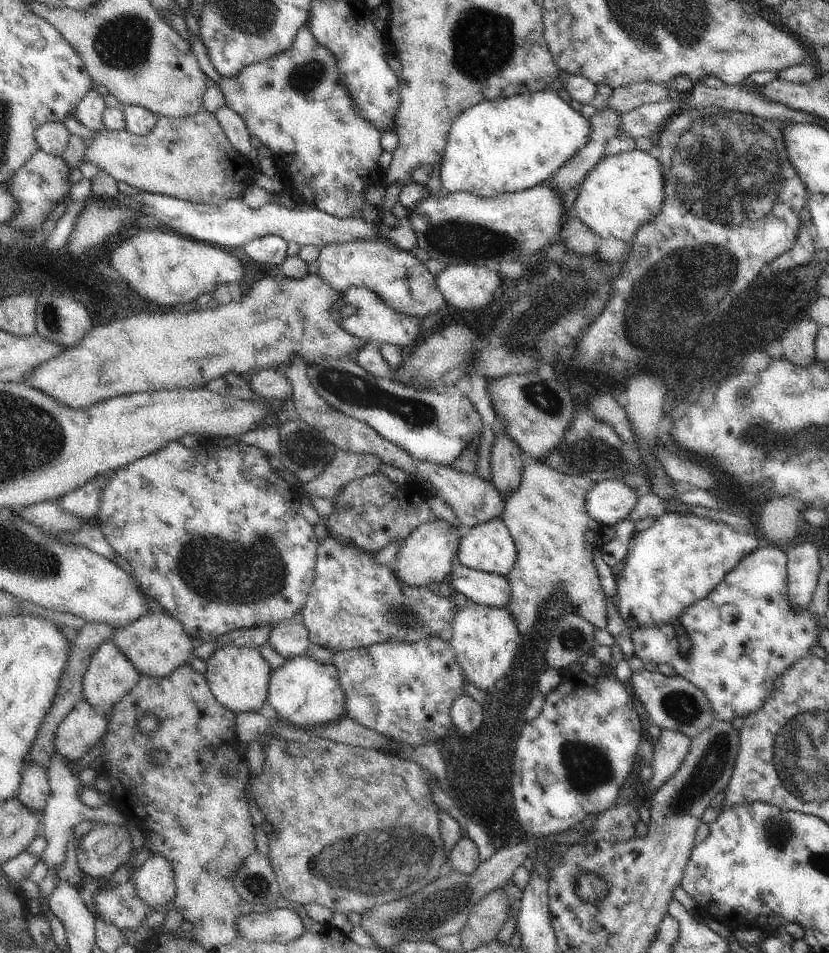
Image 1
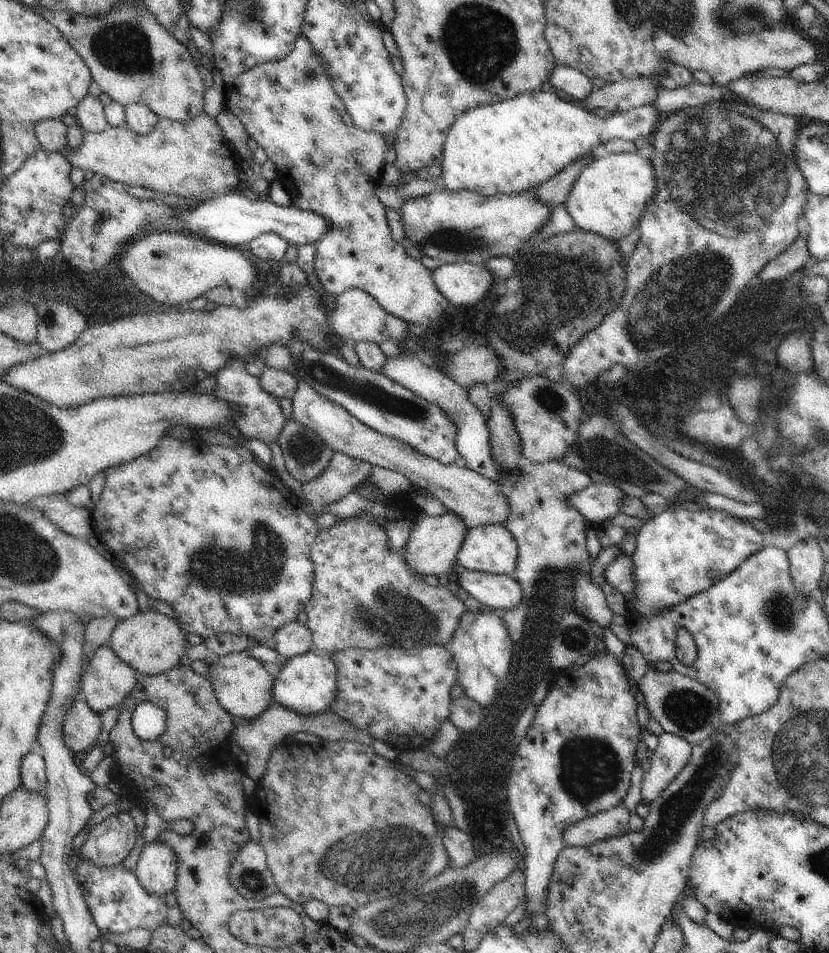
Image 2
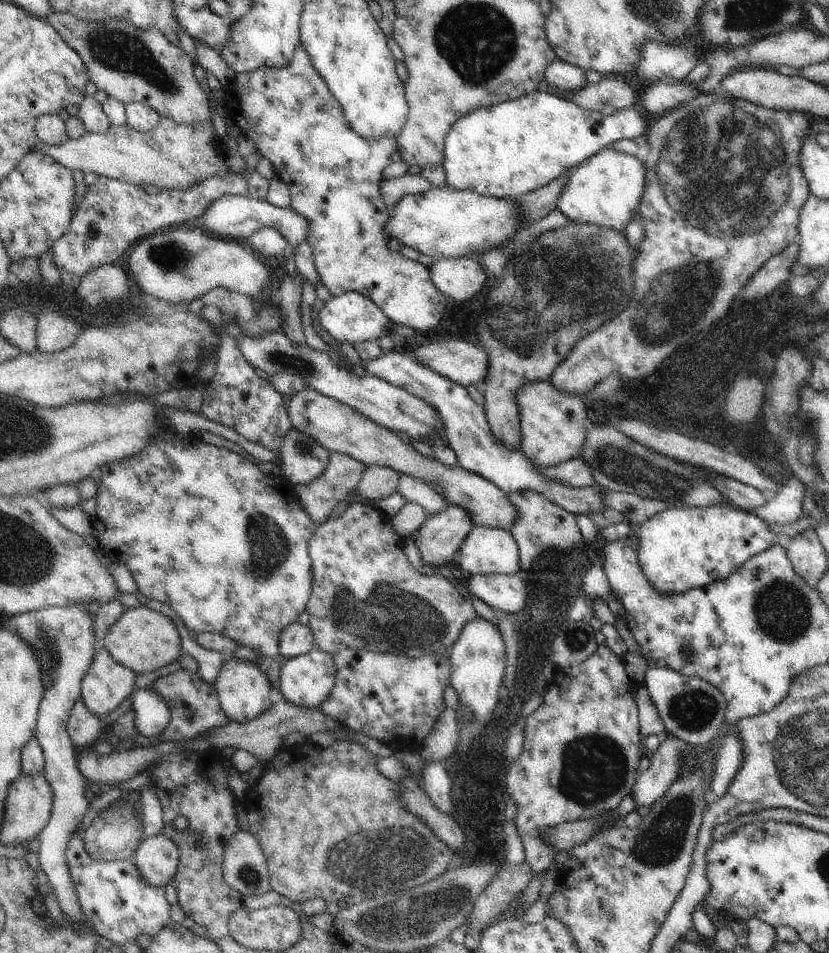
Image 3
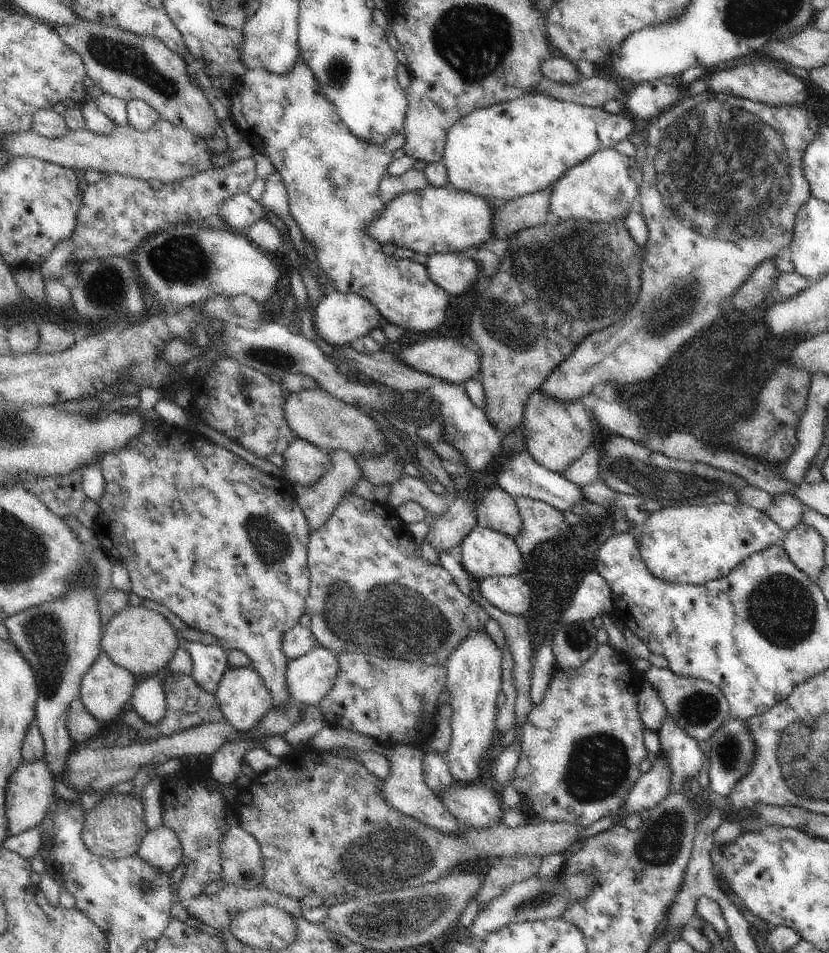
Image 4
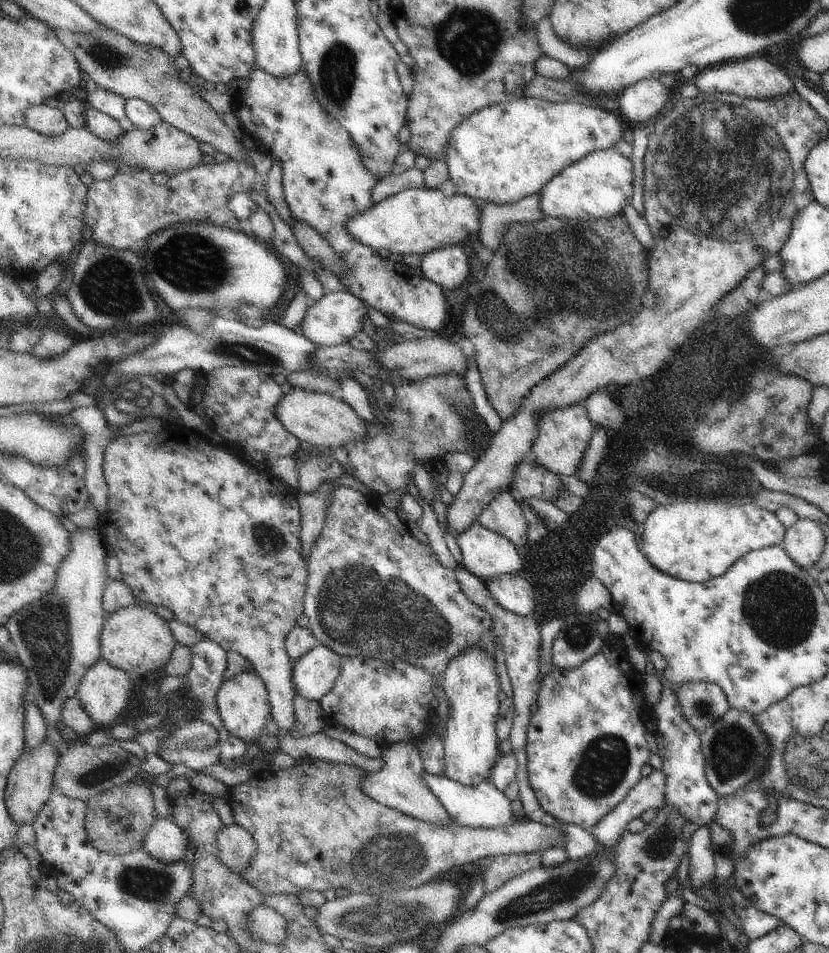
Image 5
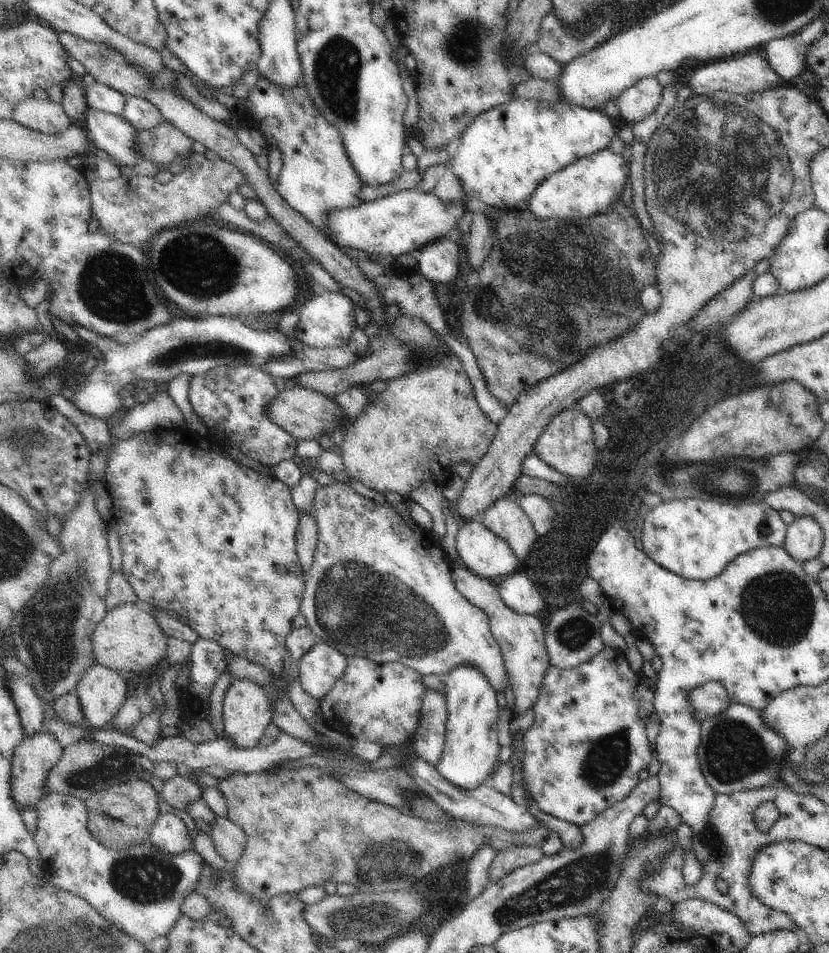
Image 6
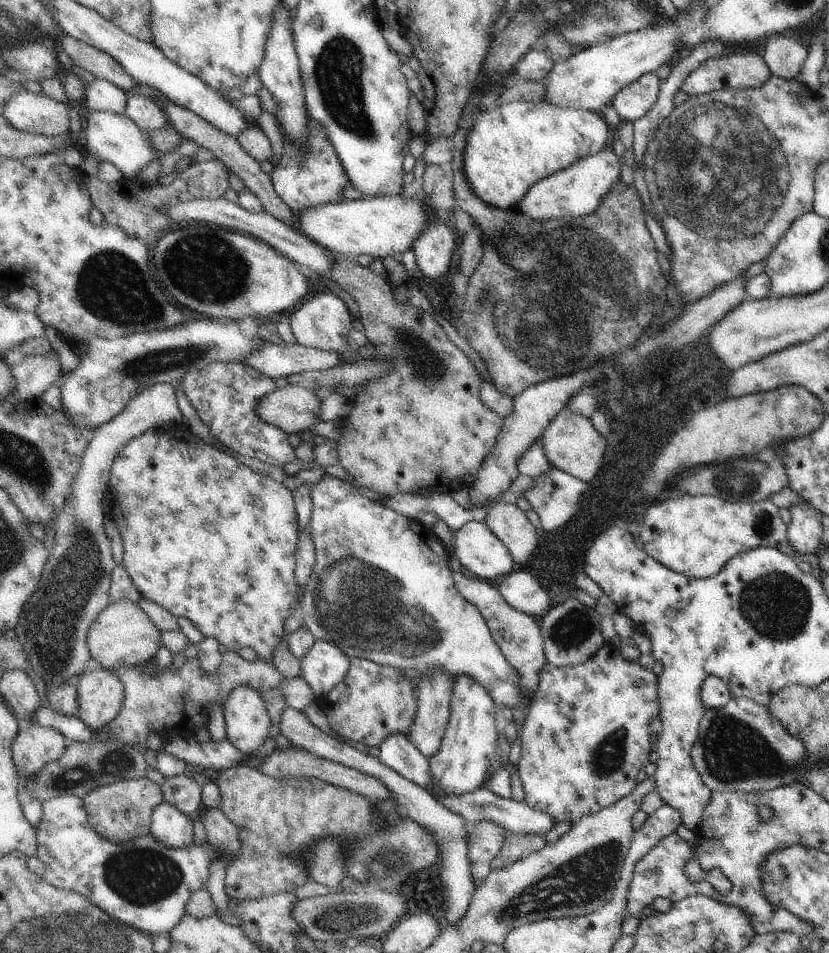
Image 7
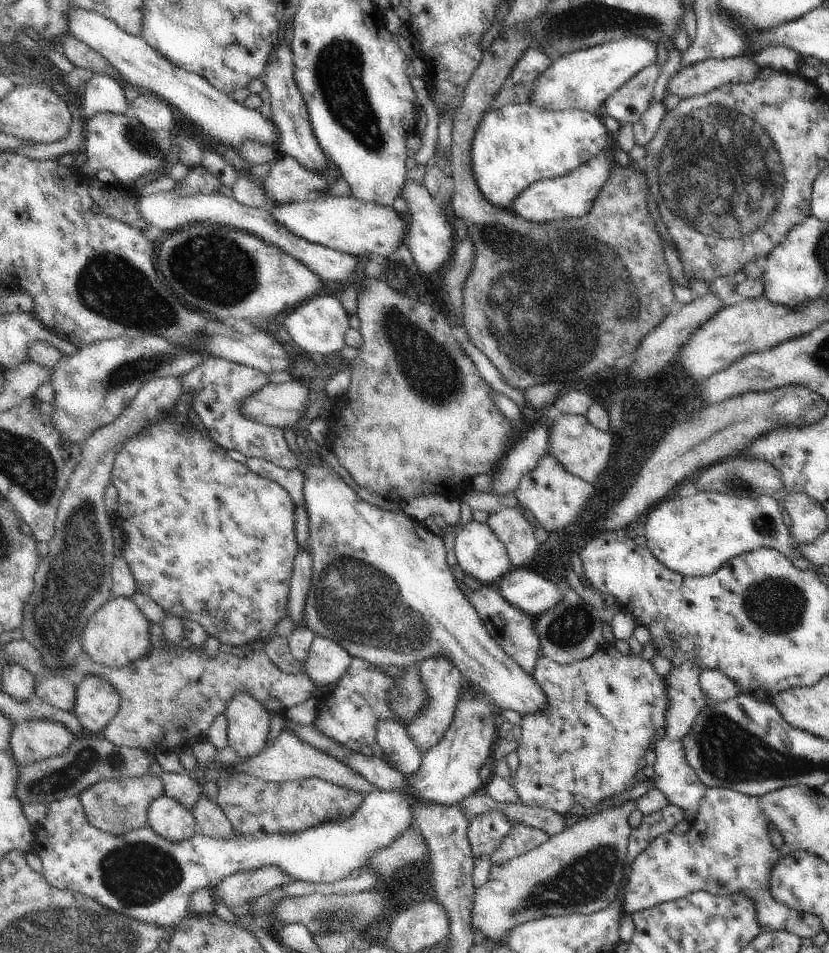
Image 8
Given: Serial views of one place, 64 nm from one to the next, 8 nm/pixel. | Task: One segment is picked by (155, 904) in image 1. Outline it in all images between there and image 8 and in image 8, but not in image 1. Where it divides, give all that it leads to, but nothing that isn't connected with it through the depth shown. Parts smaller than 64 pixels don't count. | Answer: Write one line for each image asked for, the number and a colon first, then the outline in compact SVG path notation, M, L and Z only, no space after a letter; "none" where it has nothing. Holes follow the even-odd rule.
2: M157 840L147 844L139 856L137 876L149 894L165 898L167 892L175 892L177 858L173 848Z
3: M157 834L141 842L139 850L135 852L135 862L143 876L147 876L149 884L165 890L169 880L177 874L179 850L169 838Z
4: M159 826L155 828L155 832L147 834L137 856L149 862L157 874L169 876L181 864L183 850L175 832Z
5: M157 818L143 846L143 850L147 850L147 854L161 864L179 864L185 856L185 848L185 834L171 818Z
6: M161 814L153 822L153 834L149 838L155 850L161 850L171 856L179 856L191 848L191 838L187 836L185 824L177 814Z
7: M161 802L153 810L153 838L167 848L181 850L193 842L193 828L189 818L171 804Z
8: M161 796L153 802L149 810L149 826L153 826L155 834L173 844L191 840L191 836L195 836L197 832L197 822L193 814L167 796Z

